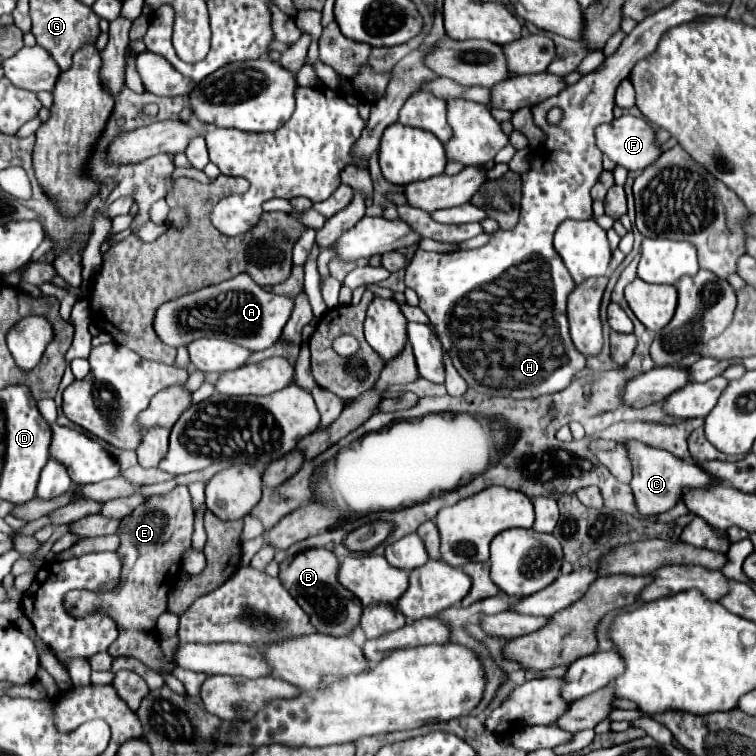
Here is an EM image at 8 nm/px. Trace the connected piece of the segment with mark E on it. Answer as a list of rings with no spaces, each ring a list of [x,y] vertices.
[[[176,487],[166,495],[150,497],[146,505],[132,511],[132,515],[120,521],[120,547],[122,559],[122,583],[112,593],[96,595],[88,591],[68,591],[64,595],[64,609],[72,617],[84,617],[94,609],[106,609],[120,625],[120,637],[108,653],[112,657],[136,657],[156,673],[172,673],[174,661],[168,661],[160,649],[156,633],[156,619],[166,611],[168,595],[180,575],[180,559],[190,549],[194,533],[194,511],[190,503],[188,487]]]

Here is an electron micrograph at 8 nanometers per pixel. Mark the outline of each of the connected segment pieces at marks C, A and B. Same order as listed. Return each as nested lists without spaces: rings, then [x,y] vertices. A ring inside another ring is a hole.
[[[636,441],[626,443],[626,447],[632,459],[632,467],[634,467],[634,477],[632,477],[630,487],[634,491],[636,507],[640,515],[650,517],[650,515],[660,515],[664,511],[670,511],[672,507],[676,507],[678,501],[682,501],[684,489],[704,489],[714,483],[714,477],[706,473],[700,465],[672,457],[668,451],[654,449]]]
[[[242,273],[234,279],[202,287],[198,291],[160,305],[154,317],[154,331],[164,345],[176,349],[202,337],[218,337],[238,343],[248,351],[264,351],[280,339],[284,323],[292,313],[292,303],[294,297],[274,295],[256,285],[250,275]]]
[[[308,549],[280,563],[278,579],[288,589],[288,593],[296,599],[296,603],[310,615],[312,625],[326,635],[342,637],[348,635],[358,623],[362,615],[362,603],[336,581],[338,559],[328,549]]]

